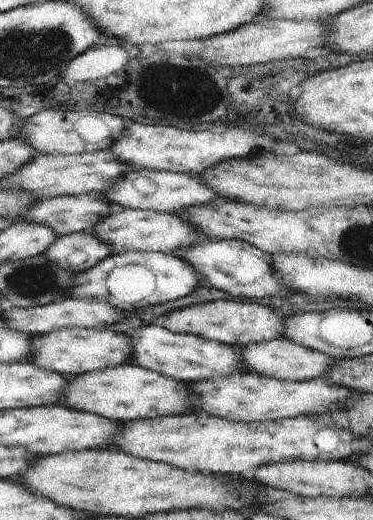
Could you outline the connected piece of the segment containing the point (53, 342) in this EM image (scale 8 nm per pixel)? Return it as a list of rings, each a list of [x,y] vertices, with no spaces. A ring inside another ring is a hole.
[[[61,328],[47,333],[35,334],[30,339],[30,357],[25,362],[31,362],[35,367],[50,372],[57,372],[74,377],[76,375],[97,371],[111,366],[123,365],[133,361],[133,349],[130,334],[120,334],[104,329],[93,328]]]

